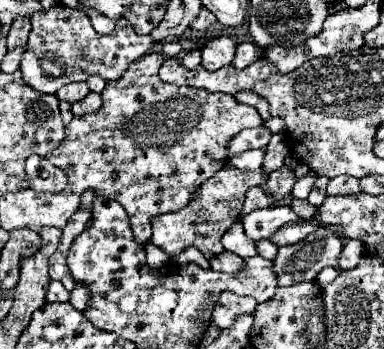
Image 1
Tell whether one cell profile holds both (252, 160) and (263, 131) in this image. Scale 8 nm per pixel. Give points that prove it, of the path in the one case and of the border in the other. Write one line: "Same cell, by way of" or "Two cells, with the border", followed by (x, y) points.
Two cells, with the border (229, 160), (234, 159), (234, 157), (238, 156), (239, 154), (254, 149), (264, 149)

